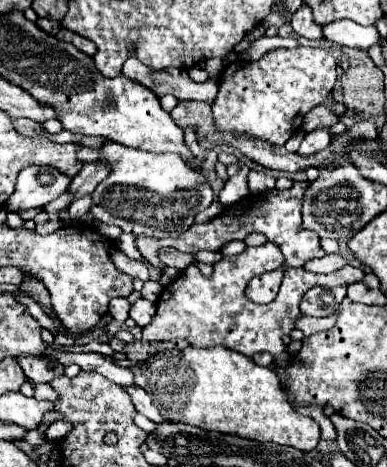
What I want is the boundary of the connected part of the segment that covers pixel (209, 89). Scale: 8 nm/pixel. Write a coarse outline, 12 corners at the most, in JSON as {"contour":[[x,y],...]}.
{"contour":[[138,58],[124,62],[122,74],[158,98],[212,104],[218,80],[196,84],[186,70],[152,70]]}

